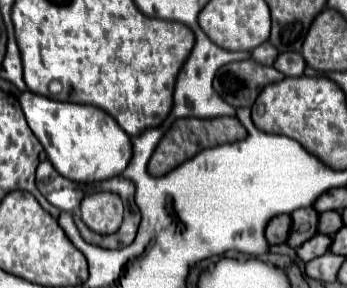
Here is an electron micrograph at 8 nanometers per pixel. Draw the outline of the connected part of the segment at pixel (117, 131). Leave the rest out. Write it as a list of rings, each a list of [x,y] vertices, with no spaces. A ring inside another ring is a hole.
[[[32,91],[20,95],[20,105],[32,133],[38,137],[50,163],[60,171],[60,175],[80,183],[94,183],[120,175],[128,165],[132,157],[130,137],[106,111],[94,105],[54,101]]]

